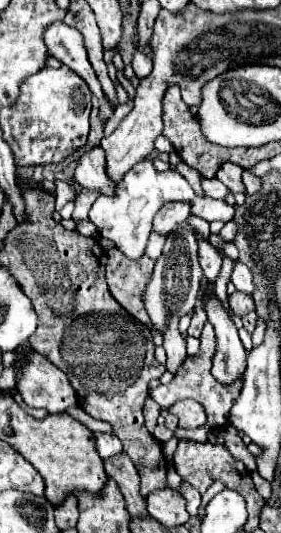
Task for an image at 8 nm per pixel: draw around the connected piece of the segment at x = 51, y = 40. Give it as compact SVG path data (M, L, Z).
M53 22L45 30L45 46L49 56L65 62L71 70L75 70L87 82L89 90L99 98L99 122L105 126L115 112L115 104L107 100L91 62L87 60L81 34L63 22Z

